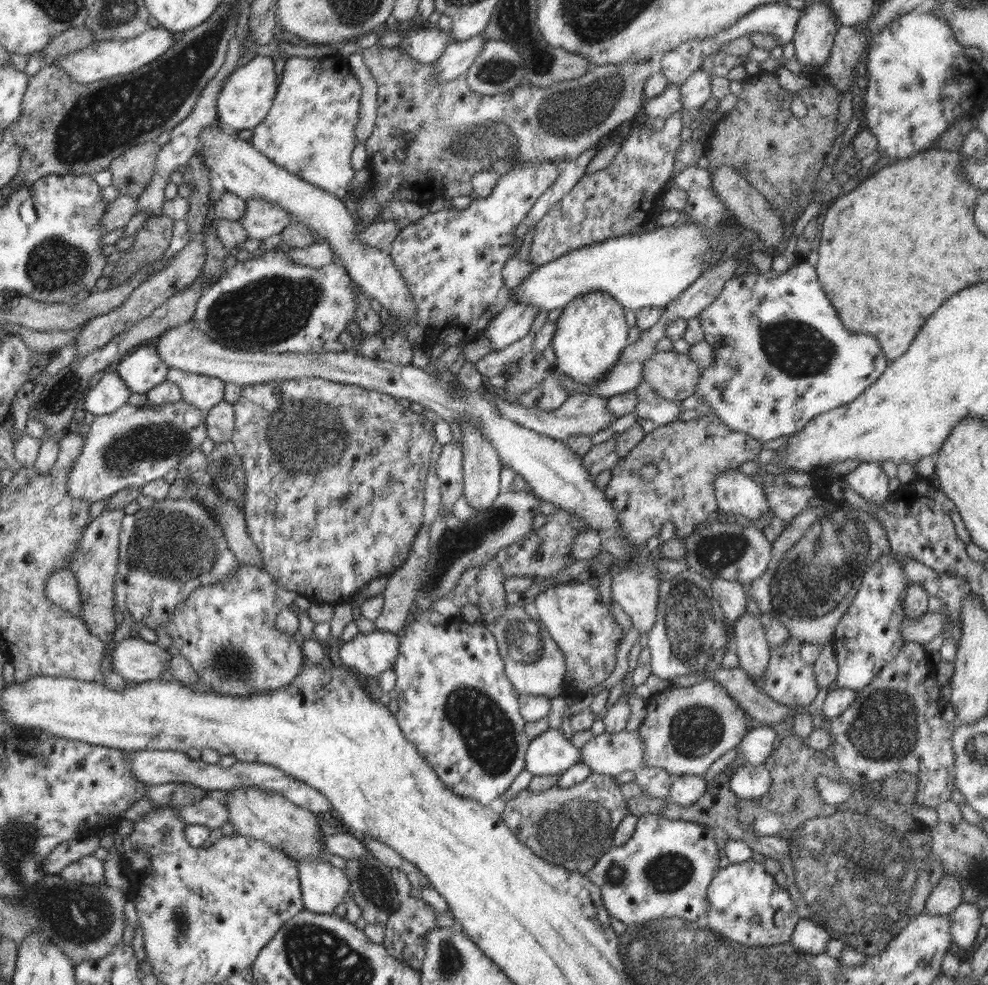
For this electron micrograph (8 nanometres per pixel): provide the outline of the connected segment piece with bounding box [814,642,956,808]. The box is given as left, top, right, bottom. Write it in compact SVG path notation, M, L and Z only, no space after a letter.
M905 642L892 662L862 691L858 691L854 701L840 716L827 721L827 729L833 738L830 754L836 760L842 773L840 780L830 780L827 775L815 778L816 788L823 806L840 806L846 802L856 785L864 786L872 780L883 780L896 773L910 773L918 777L917 792L915 794L918 806L936 808L939 804L951 800L955 789L954 752L951 736L954 734L956 723L943 721L938 705L938 695L941 686L938 685L935 665L926 652L924 646L916 642Z

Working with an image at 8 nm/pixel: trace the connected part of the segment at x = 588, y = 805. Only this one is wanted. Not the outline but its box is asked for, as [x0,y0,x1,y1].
[500,772,629,875]

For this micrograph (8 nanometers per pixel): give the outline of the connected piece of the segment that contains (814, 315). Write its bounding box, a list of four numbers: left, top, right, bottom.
[694,261,888,443]

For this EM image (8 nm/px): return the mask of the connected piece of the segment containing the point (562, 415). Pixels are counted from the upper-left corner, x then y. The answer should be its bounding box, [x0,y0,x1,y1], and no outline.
[489,393,615,441]

